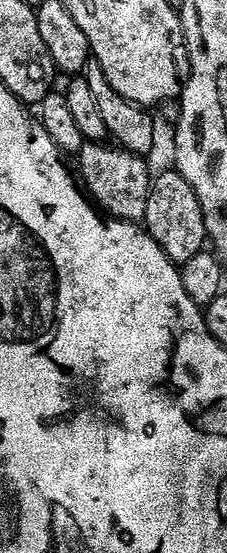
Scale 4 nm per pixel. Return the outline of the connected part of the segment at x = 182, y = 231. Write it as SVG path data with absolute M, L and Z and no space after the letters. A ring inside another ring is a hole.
M169 170L169 172L159 173L158 176L156 173L152 177L147 194L147 214L143 221L143 227L152 240L163 250L163 254L167 254L167 258L178 266L203 251L207 244L203 210L195 190L191 190L191 182L187 182L187 178L183 178L183 174Z

